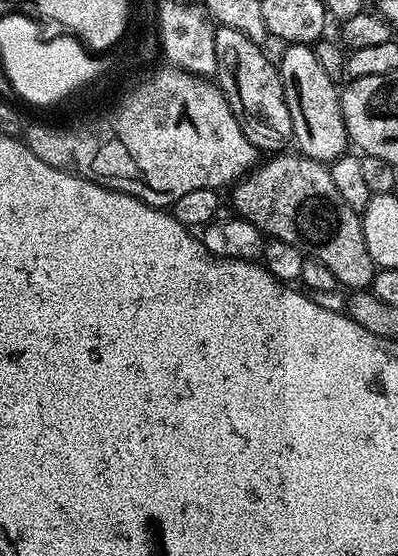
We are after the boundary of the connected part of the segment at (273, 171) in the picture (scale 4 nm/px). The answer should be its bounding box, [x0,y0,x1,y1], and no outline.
[232,151,378,291]

